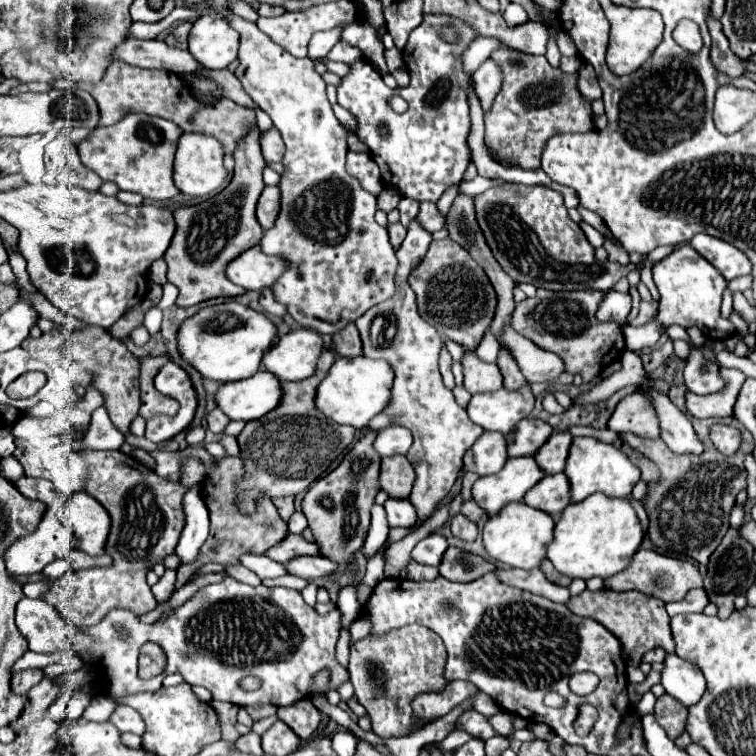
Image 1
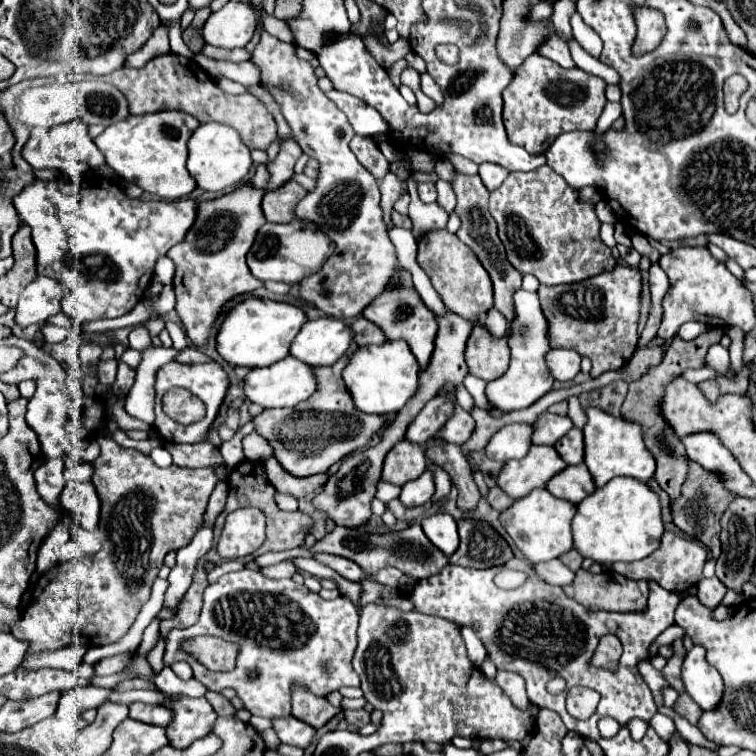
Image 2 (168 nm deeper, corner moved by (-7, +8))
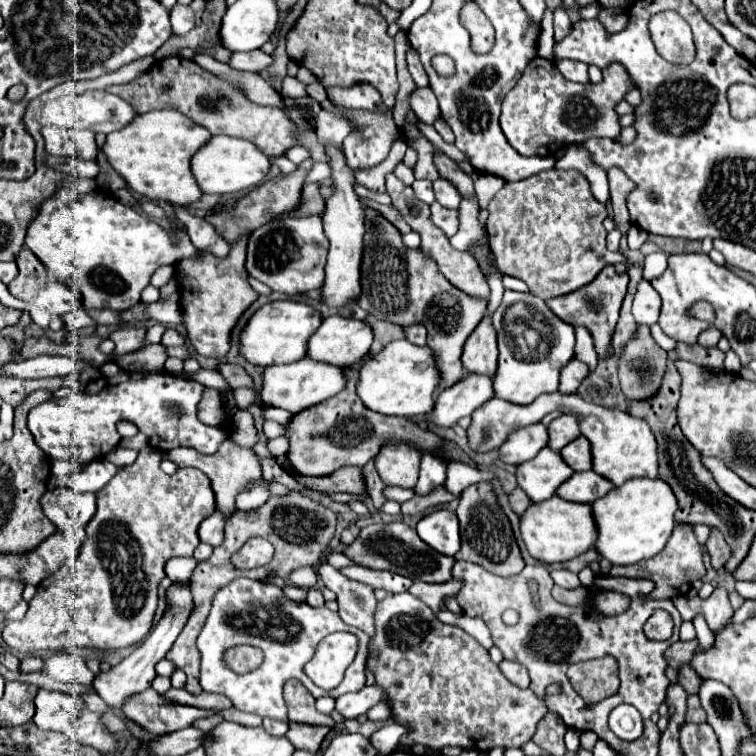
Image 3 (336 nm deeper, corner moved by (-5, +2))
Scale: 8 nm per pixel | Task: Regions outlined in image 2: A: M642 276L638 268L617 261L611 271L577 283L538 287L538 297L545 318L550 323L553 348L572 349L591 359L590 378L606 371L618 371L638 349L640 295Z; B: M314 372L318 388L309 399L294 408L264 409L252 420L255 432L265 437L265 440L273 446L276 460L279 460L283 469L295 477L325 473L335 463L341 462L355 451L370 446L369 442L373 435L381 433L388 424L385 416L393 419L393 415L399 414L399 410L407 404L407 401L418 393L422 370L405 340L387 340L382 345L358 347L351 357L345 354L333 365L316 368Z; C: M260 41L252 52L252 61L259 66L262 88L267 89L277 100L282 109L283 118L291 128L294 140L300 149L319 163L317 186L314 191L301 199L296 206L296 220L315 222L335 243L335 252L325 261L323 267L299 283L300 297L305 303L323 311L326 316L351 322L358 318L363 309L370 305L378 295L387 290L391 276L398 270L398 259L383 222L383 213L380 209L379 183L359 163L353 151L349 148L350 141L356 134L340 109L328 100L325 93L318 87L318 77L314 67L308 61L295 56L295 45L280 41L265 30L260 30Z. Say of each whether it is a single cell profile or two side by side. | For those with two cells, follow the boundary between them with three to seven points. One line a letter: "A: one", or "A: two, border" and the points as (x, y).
A: one
B: two, border (350, 357), (341, 371), (341, 376), (353, 403), (361, 411), (378, 413), (384, 416)
C: one

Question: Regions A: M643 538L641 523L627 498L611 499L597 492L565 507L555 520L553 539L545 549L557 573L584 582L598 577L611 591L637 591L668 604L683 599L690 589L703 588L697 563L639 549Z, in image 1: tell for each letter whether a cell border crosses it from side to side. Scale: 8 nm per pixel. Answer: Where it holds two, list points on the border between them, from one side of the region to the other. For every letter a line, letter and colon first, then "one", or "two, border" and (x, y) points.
A: two, border (638, 547), (621, 570), (604, 580)

